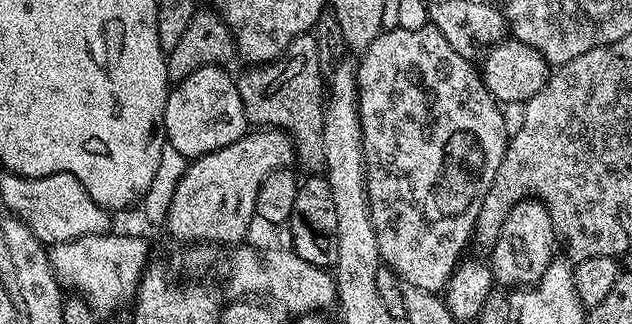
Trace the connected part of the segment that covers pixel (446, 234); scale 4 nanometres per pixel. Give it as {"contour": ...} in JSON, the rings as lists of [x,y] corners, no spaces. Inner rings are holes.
{"contour":[[[426,26],[419,30],[405,30],[401,27],[382,31],[371,42],[366,52],[360,53],[361,64],[357,69],[357,109],[361,119],[361,137],[363,138],[363,158],[365,159],[365,189],[369,195],[371,222],[377,231],[379,254],[382,261],[397,273],[398,277],[407,278],[408,283],[419,286],[419,290],[440,293],[449,282],[454,269],[462,259],[461,251],[465,243],[470,243],[475,218],[479,218],[479,206],[483,206],[483,198],[487,198],[487,190],[491,190],[491,182],[495,182],[495,170],[499,170],[499,162],[505,157],[505,147],[509,145],[510,132],[505,128],[505,113],[499,107],[499,101],[487,90],[480,71],[469,65],[469,56],[459,54],[451,42],[439,34],[439,30]]]}

